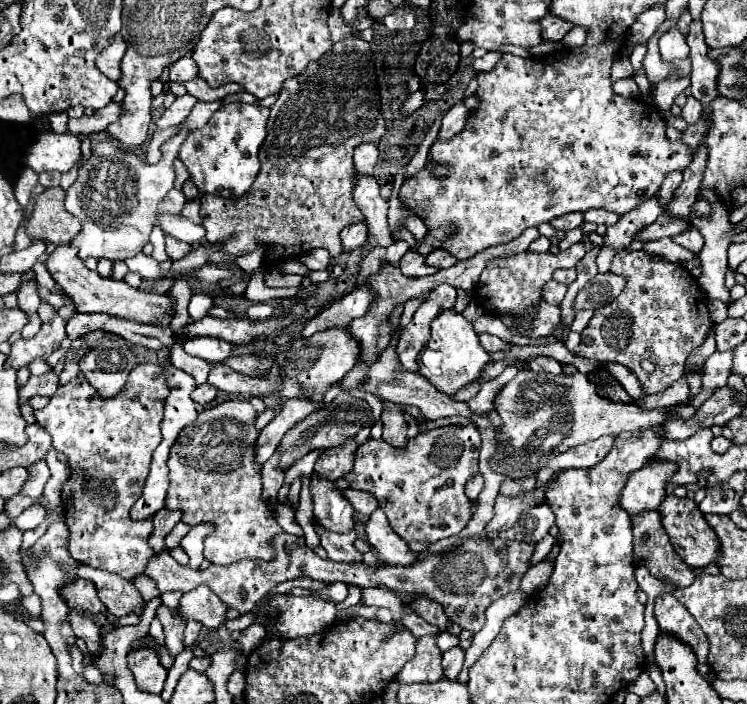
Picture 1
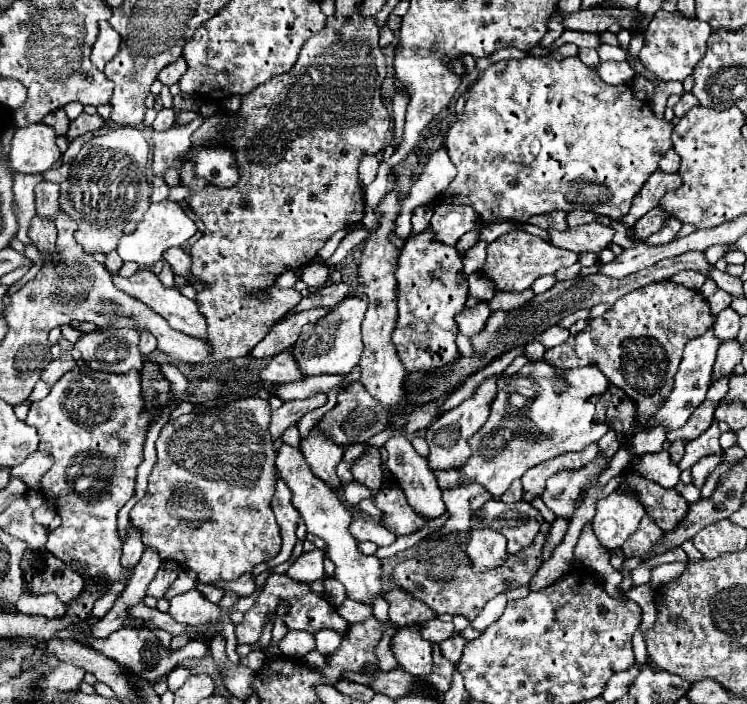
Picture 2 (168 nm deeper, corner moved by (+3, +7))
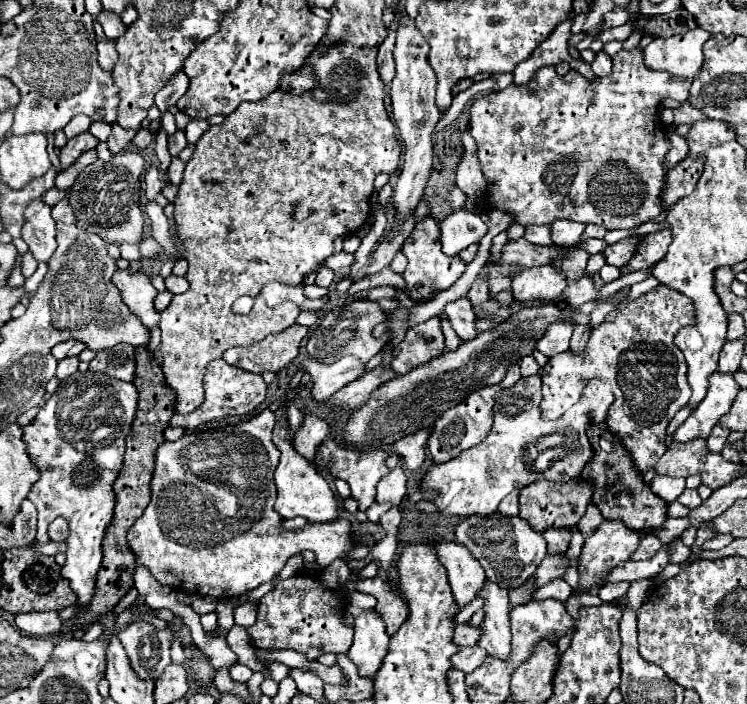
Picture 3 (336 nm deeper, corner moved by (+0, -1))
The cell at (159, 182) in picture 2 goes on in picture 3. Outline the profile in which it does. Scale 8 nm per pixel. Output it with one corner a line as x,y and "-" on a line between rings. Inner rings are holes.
149,166
149,168
151,170
145,174
145,194
149,200
155,200
155,196
163,188
163,180
161,180
161,172
155,166

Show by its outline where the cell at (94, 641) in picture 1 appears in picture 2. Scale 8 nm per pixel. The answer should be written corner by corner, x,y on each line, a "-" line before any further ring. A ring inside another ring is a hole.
24,592
20,600
16,602
16,610
24,614
42,614
46,618
60,618
64,612
68,612
68,606
58,600
58,596
52,594
32,594

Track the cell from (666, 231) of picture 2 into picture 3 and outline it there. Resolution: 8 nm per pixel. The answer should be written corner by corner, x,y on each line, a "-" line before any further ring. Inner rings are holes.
667,228
653,234
645,234
637,244
637,250
631,256
631,260
621,268
621,274
653,268
667,254
669,244
671,244
671,230

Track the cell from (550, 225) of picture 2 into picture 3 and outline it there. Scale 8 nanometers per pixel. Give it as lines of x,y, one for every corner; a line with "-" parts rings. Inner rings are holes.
531,226
525,228
523,238
527,238
527,242
537,244
537,246
551,246
551,236
549,236
549,226

